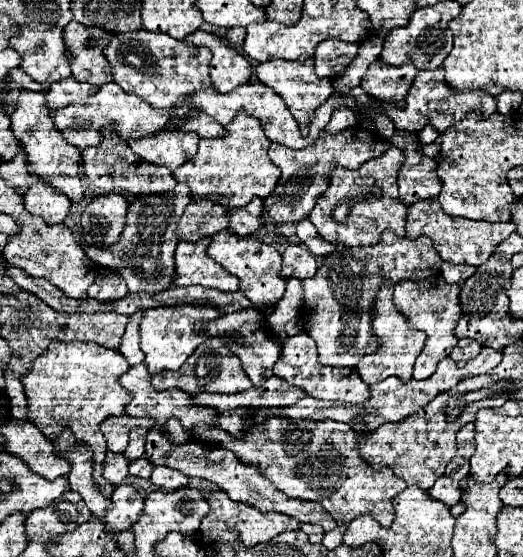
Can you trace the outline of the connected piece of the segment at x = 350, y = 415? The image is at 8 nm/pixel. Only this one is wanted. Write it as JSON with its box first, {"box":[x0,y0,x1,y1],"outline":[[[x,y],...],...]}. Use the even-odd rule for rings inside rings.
{"box":[256,347,502,432],"outline":[[[483,347],[482,352],[468,360],[464,368],[458,368],[456,362],[452,362],[452,358],[444,358],[436,372],[426,378],[426,380],[410,380],[410,382],[400,382],[400,378],[386,378],[382,382],[376,382],[370,386],[370,398],[368,402],[364,402],[364,406],[344,406],[338,402],[330,402],[330,400],[318,400],[312,396],[304,396],[300,402],[296,402],[294,406],[288,408],[264,408],[264,410],[256,410],[256,422],[264,422],[266,416],[288,416],[288,418],[300,418],[300,420],[336,420],[336,422],[346,422],[350,424],[356,432],[360,430],[376,430],[386,422],[398,422],[410,414],[414,414],[416,410],[420,410],[422,406],[426,406],[436,394],[450,390],[452,386],[456,386],[458,380],[466,378],[466,376],[476,376],[476,374],[486,374],[488,370],[492,370],[494,366],[498,366],[502,360],[502,354],[498,350],[492,350],[489,347]]]}

